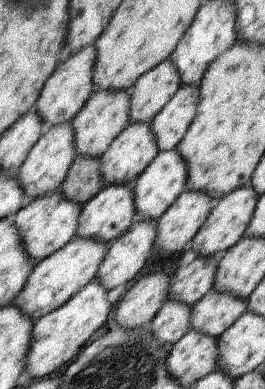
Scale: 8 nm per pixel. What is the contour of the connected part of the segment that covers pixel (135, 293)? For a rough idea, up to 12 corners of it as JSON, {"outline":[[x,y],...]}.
{"outline":[[163,267],[142,277],[115,305],[123,329],[149,323],[169,297]]}

